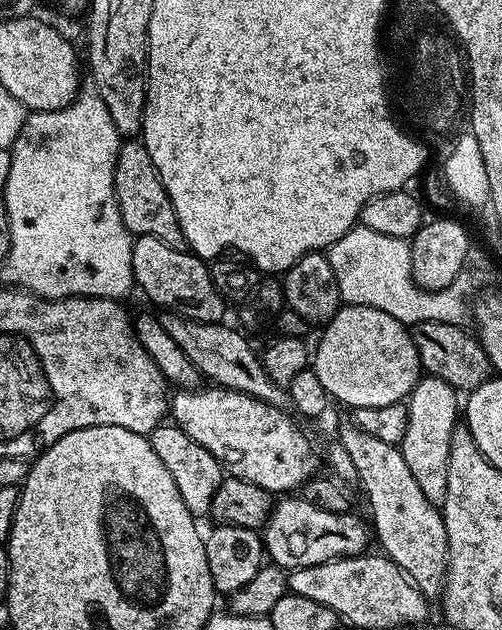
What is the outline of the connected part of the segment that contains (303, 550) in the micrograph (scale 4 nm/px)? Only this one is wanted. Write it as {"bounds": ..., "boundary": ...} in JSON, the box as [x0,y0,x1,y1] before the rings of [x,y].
{"bounds":[264,494,368,570],"boundary":[[[290,494],[285,498],[279,499],[282,500],[273,505],[271,507],[270,513],[266,518],[266,523],[264,525],[264,552],[267,557],[270,556],[275,565],[283,570],[293,570],[296,568],[307,568],[308,566],[316,566],[317,564],[323,564],[324,562],[328,562],[329,560],[339,560],[342,556],[356,556],[367,551],[366,548],[366,532],[368,536],[368,530],[362,526],[361,522],[357,520],[356,517],[350,516],[351,514],[343,514],[340,512],[329,512],[328,510],[320,510],[316,506],[312,506],[312,502],[308,502],[307,500],[299,498],[297,495]]]}

